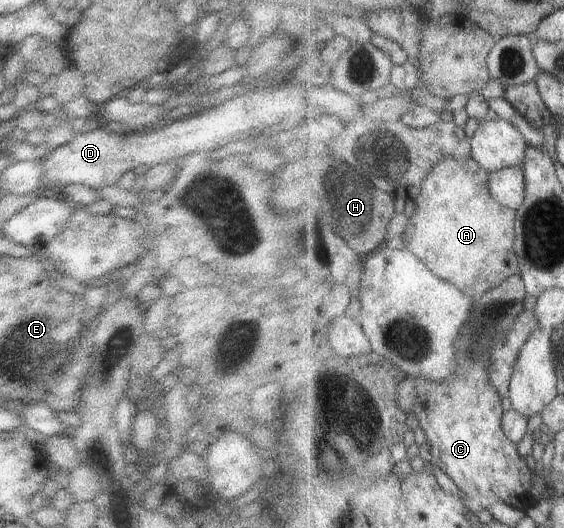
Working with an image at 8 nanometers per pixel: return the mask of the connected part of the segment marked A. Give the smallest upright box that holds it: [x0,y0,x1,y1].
[401,156,520,296]

